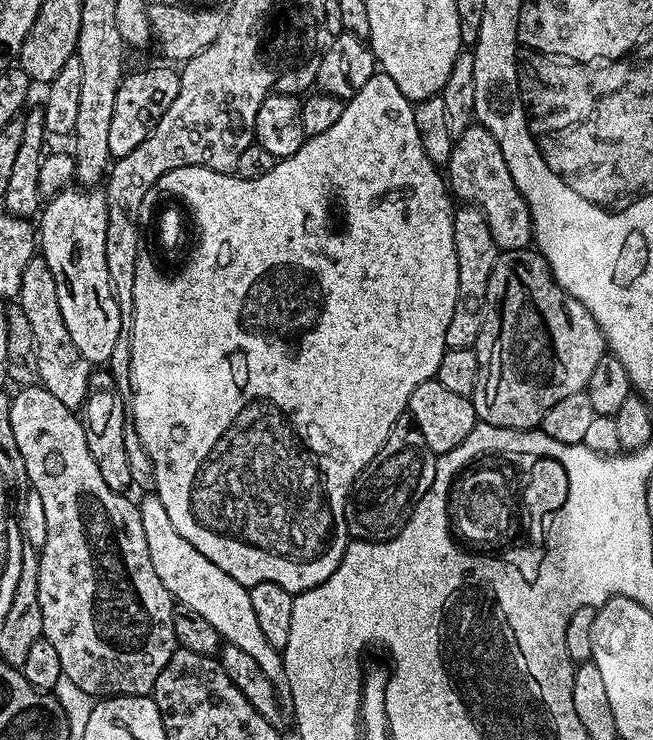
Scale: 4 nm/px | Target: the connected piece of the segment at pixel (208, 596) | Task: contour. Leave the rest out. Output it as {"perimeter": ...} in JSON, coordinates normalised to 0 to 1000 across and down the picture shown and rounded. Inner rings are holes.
{"perimeter":[[[227,668],[219,674],[221,677],[213,677],[211,681],[217,700],[217,716],[224,722],[230,759],[236,759],[236,772],[242,776],[242,781],[248,781],[248,792],[254,792],[257,801],[274,815],[303,824],[303,830],[309,830],[309,835],[315,835],[315,841],[322,841],[322,846],[328,846],[331,855],[348,869],[364,873],[364,878],[377,878],[377,884],[383,884],[383,889],[389,889],[389,895],[395,895],[401,911],[407,911],[407,916],[413,916],[413,922],[423,928],[423,939],[429,942],[430,947],[444,947],[444,922],[438,922],[438,905],[430,877],[413,873],[413,868],[407,868],[407,857],[401,857],[400,849],[395,847],[389,819],[383,819],[380,796],[358,781],[352,781],[352,776],[346,776],[338,768],[328,765],[328,759],[322,759],[322,754],[303,749],[303,743],[297,743],[297,738],[291,738],[291,732],[285,732],[285,727],[279,727],[279,722],[273,722],[273,716],[266,716],[260,700],[254,695],[254,684],[248,684],[243,670]]]}

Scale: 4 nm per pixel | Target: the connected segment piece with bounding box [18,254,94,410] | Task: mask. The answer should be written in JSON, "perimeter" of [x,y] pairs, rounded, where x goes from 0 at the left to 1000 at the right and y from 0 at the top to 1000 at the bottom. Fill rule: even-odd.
{"perimeter":[[[66,343],[49,346],[46,354],[40,354],[28,409],[52,446],[52,462],[58,462],[61,519],[77,527],[77,532],[83,532],[83,538],[89,538],[95,549],[112,554],[127,553],[144,497],[132,484],[126,484],[126,478],[119,478],[119,468],[113,468],[107,446],[101,446],[101,435],[95,431],[95,414],[89,414],[89,386],[83,381],[83,370],[77,370],[77,359],[70,359]]]}

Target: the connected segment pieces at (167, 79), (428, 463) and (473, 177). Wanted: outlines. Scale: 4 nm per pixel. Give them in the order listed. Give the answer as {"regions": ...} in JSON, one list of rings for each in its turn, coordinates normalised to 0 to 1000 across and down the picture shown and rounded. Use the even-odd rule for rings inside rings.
{"regions":[[[[263,89],[254,91],[260,92],[221,92],[216,97],[198,96],[184,109],[165,186],[173,218],[193,214],[193,208],[199,208],[199,203],[217,197],[217,192],[224,192],[224,186],[248,159],[248,154],[254,154],[254,149],[260,149],[260,138],[266,138],[266,132],[273,132],[274,96]]],[[[636,576],[623,577],[602,577],[574,620],[565,623],[564,635],[544,645],[533,685],[527,689],[534,726],[547,730],[602,730],[631,699],[643,674],[658,662],[669,618],[652,603],[643,582]]],[[[724,170],[697,188],[692,212],[683,223],[683,243],[691,258],[711,269],[706,272],[735,282],[750,305],[761,336],[779,341],[816,328],[815,291],[809,274],[781,235],[781,224],[775,224],[775,214],[769,214],[769,197],[763,197],[750,176]]]]}

